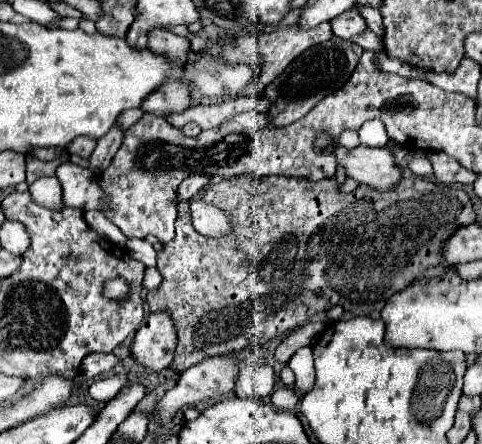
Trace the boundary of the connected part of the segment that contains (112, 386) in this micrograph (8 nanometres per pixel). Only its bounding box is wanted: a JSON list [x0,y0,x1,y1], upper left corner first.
[89,369,127,403]

